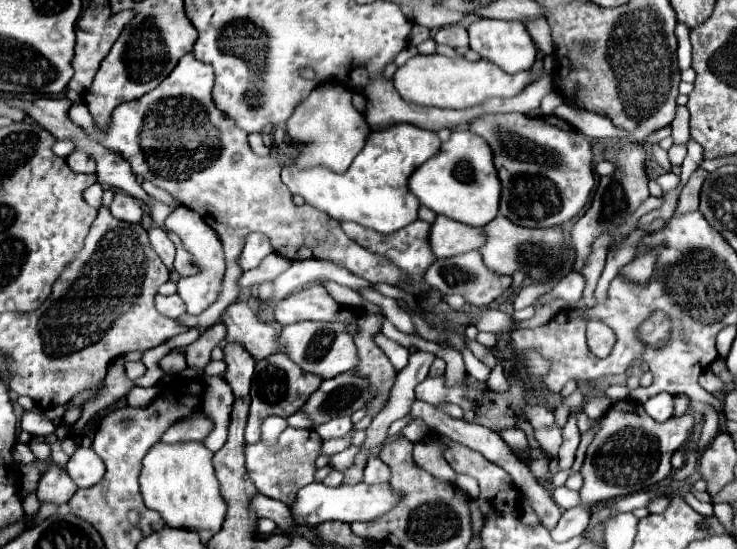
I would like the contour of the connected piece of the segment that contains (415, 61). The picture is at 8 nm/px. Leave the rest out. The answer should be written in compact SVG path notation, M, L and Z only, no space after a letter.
M417 54L403 68L399 68L393 76L393 84L399 94L415 104L423 106L437 106L437 108L469 108L477 106L491 96L499 98L513 98L519 96L529 84L533 82L531 70L523 70L517 74L507 74L499 66L487 60L469 62L467 58L447 58L447 56L425 56Z

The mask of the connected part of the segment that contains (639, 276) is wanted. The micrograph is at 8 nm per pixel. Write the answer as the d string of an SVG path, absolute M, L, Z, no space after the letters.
M649 252L649 254L643 254L643 256L635 258L627 266L623 266L621 274L631 282L647 282L647 278L651 276L653 264L655 264L655 254Z

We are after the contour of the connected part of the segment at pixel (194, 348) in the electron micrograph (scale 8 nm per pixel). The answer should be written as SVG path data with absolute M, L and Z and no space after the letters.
M217 322L215 326L207 328L199 340L195 340L193 344L189 344L185 348L185 356L187 356L187 364L191 370L201 370L205 368L205 364L211 360L211 352L213 348L225 338L225 326L221 322Z

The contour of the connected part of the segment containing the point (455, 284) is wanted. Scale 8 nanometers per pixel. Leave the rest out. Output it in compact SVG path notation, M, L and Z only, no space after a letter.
M465 252L459 256L451 256L451 258L441 258L435 260L427 272L425 272L425 282L439 290L443 296L449 294L461 294L469 304L473 306L487 306L493 300L497 300L509 286L511 286L511 276L501 276L501 274L491 274L491 270L487 270L483 266L483 260L479 258L479 252Z

